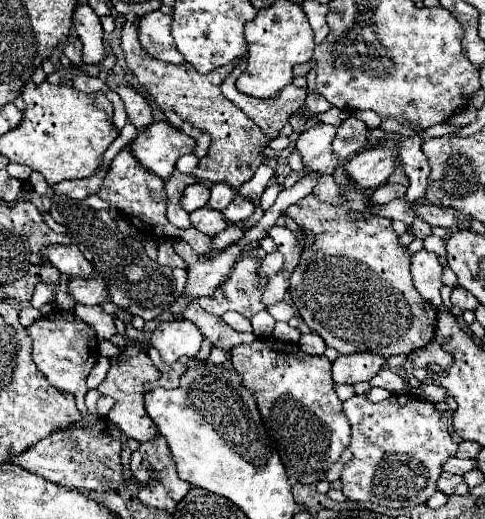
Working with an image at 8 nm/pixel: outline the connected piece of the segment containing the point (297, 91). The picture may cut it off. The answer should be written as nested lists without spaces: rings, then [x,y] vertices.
[[[242,59],[242,63],[236,65],[236,69],[224,79],[222,93],[250,117],[268,135],[268,139],[276,139],[278,133],[282,131],[282,127],[288,123],[290,115],[304,105],[306,89],[288,85],[280,91],[278,99],[274,99],[274,101],[244,95],[234,85],[238,75],[242,75],[244,67],[246,67],[246,61]]]

